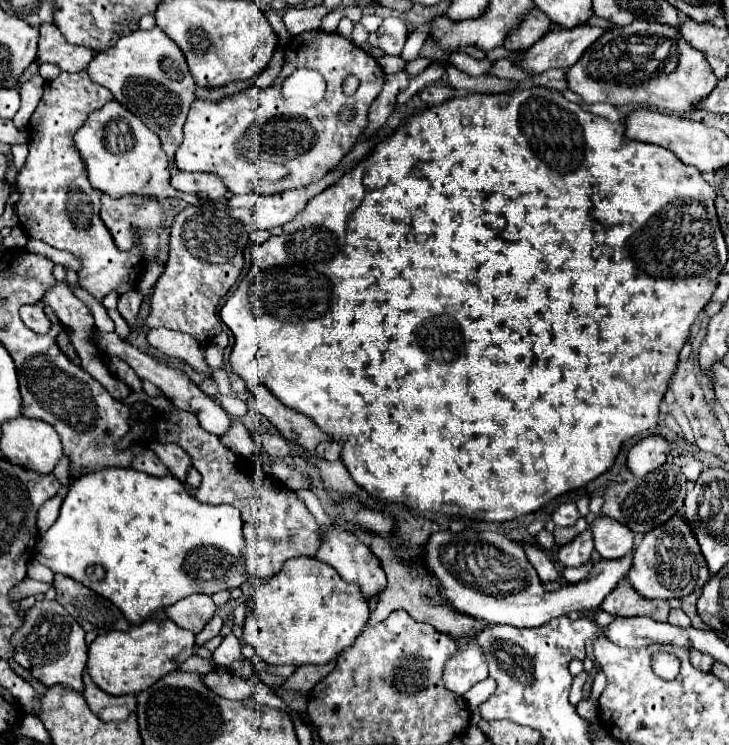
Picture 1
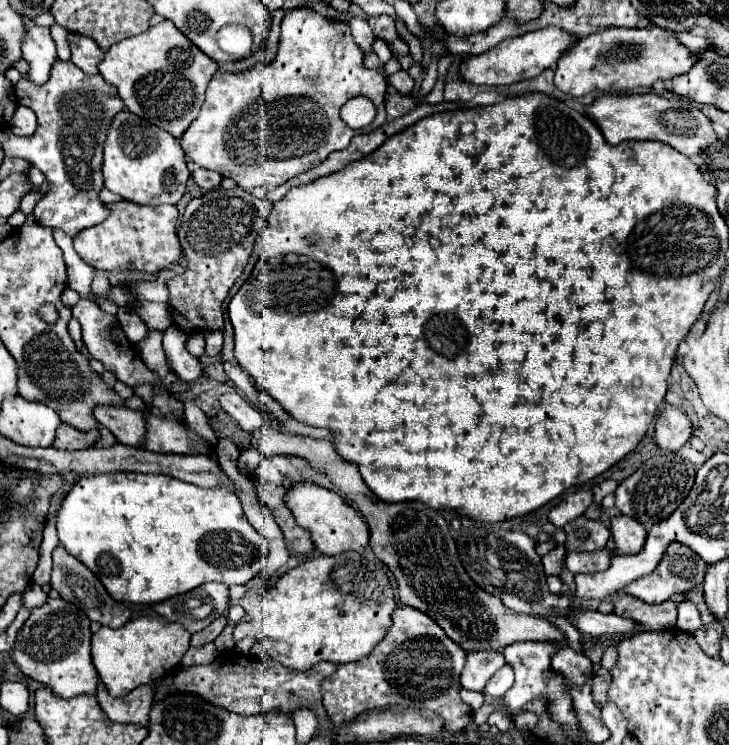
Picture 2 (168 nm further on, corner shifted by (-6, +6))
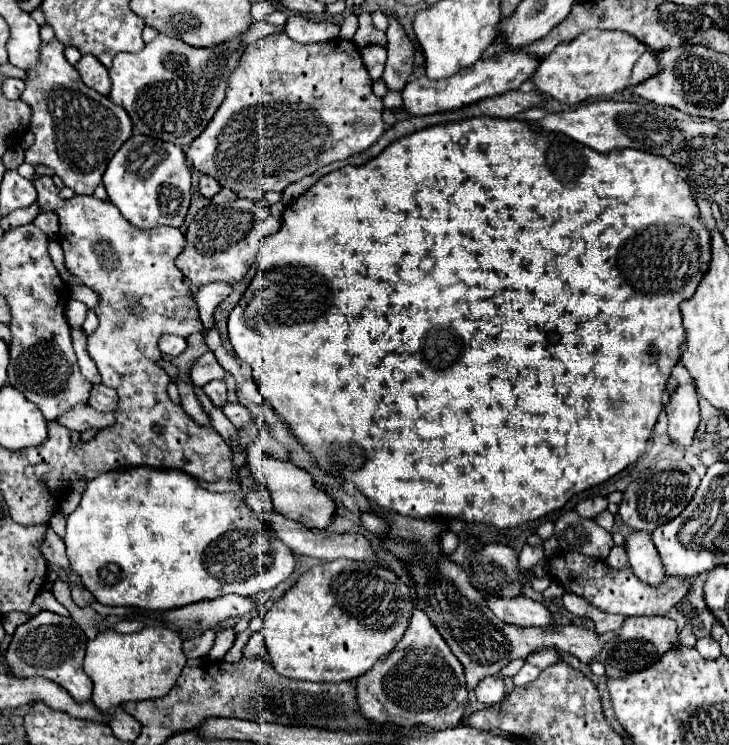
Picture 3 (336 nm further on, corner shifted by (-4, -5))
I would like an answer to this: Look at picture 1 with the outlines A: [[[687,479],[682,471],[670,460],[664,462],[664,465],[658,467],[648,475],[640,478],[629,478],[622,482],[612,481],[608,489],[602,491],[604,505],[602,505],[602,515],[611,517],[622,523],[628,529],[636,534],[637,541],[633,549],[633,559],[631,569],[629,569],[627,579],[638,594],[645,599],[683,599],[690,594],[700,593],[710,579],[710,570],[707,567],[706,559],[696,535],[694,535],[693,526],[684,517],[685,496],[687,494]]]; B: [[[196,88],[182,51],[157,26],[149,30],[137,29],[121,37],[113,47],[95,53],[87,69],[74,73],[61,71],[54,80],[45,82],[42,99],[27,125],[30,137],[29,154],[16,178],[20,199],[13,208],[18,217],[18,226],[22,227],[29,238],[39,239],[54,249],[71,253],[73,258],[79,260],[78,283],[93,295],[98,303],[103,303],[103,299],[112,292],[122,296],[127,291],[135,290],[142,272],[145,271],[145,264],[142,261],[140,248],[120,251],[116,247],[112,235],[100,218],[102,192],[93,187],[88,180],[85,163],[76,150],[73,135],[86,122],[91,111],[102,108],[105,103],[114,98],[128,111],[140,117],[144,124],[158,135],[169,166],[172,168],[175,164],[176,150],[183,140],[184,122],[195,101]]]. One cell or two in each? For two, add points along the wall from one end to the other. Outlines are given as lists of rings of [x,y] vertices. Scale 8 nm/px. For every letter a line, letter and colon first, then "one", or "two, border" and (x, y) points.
A: two, border (681, 510), (679, 509), (667, 521), (656, 525), (647, 533), (637, 537)
B: two, border (87, 69), (87, 75), (94, 82), (104, 86), (113, 97)

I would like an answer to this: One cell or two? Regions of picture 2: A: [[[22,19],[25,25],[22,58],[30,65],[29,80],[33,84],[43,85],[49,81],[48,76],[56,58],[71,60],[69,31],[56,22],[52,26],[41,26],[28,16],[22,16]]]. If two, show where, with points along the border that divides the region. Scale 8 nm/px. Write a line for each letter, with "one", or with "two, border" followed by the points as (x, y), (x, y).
A: two, border (49, 26), (50, 36), (54, 42), (57, 57)

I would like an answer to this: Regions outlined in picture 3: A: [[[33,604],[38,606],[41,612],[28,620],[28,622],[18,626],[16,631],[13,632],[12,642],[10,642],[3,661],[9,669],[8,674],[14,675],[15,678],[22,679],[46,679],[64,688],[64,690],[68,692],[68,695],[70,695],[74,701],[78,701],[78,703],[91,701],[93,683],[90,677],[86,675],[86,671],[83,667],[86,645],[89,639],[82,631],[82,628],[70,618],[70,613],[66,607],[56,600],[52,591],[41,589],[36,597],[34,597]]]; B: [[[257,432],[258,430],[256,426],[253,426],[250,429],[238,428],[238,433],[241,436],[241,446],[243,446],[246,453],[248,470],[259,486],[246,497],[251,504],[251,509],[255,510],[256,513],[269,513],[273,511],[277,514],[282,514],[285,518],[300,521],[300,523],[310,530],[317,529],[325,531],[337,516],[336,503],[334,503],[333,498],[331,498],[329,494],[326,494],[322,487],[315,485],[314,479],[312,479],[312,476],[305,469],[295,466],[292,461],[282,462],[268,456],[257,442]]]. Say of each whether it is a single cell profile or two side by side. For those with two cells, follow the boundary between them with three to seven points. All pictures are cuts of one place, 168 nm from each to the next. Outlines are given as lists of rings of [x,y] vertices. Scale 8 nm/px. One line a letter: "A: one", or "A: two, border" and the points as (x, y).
A: two, border (41, 611), (49, 610), (59, 615), (69, 616)
B: two, border (259, 486), (261, 485), (268, 490), (273, 510)

